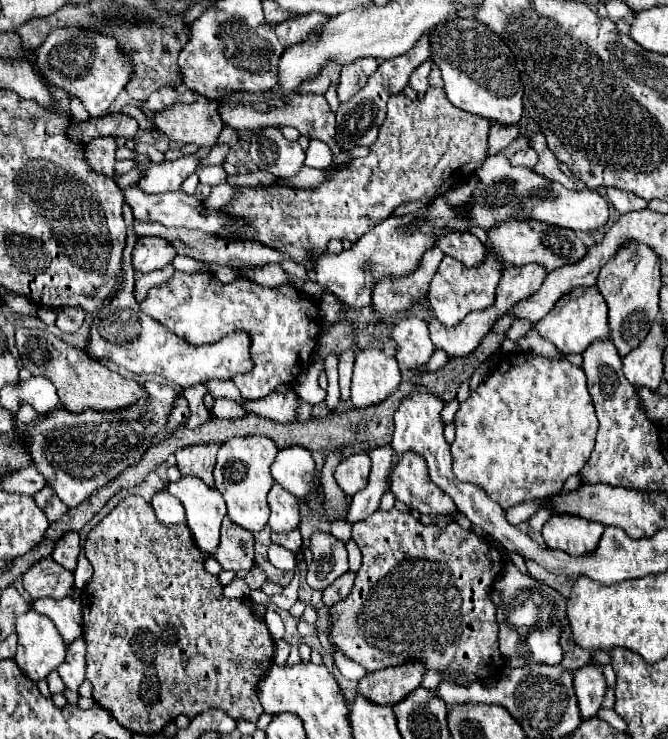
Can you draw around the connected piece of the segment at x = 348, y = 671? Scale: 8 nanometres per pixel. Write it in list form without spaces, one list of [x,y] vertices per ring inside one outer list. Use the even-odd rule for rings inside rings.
[[[334,650],[334,662],[336,662],[336,668],[340,670],[340,674],[346,676],[348,680],[356,680],[358,682],[358,680],[362,680],[368,674],[362,666],[358,666],[352,660],[348,660],[340,650]]]

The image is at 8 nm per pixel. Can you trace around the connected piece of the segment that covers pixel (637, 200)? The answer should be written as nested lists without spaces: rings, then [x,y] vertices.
[[[606,188],[606,196],[608,196],[610,204],[622,214],[646,208],[646,200],[642,200],[640,196],[634,196],[632,192],[624,192],[618,188]]]

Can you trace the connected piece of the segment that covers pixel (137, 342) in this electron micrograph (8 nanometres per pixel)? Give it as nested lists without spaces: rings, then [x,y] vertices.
[[[120,288],[118,294],[100,308],[90,326],[90,338],[86,354],[92,360],[108,360],[120,368],[126,368],[134,374],[160,374],[164,380],[184,388],[192,384],[202,384],[210,378],[230,380],[240,372],[252,368],[248,354],[250,338],[246,332],[234,332],[214,344],[192,346],[186,340],[180,340],[166,326],[158,324],[144,312],[134,298],[134,288]]]

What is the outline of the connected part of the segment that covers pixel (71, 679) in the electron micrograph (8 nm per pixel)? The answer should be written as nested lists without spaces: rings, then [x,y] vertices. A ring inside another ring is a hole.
[[[80,636],[80,640],[74,640],[68,646],[66,660],[58,666],[58,674],[68,690],[78,692],[80,684],[84,682],[84,672],[86,672],[86,642]]]

